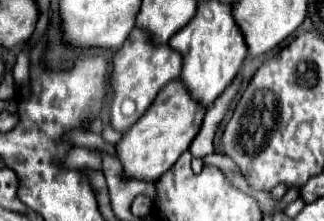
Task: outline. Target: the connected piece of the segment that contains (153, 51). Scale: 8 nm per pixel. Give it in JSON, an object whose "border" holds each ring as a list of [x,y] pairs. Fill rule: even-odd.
{"border":[[[134,28],[132,34],[122,44],[122,48],[112,58],[112,74],[110,74],[110,84],[112,84],[110,124],[112,124],[112,128],[116,132],[128,130],[144,114],[144,110],[152,104],[158,90],[164,84],[168,84],[172,78],[176,80],[180,76],[180,68],[182,68],[182,58],[178,52],[174,52],[168,44],[152,46],[148,42],[148,36],[142,30]],[[126,100],[132,100],[136,104],[136,110],[132,116],[126,116],[122,112],[122,102],[126,102]]]}

